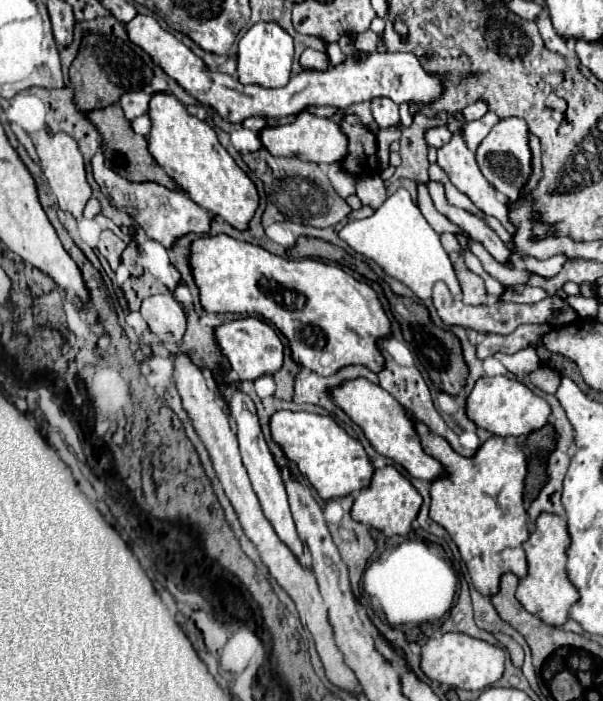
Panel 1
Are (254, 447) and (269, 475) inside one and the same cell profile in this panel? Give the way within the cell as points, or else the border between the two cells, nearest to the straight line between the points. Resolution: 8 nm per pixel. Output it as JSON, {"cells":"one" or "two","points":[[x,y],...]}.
{"cells":"one","points":[[263,461]]}

